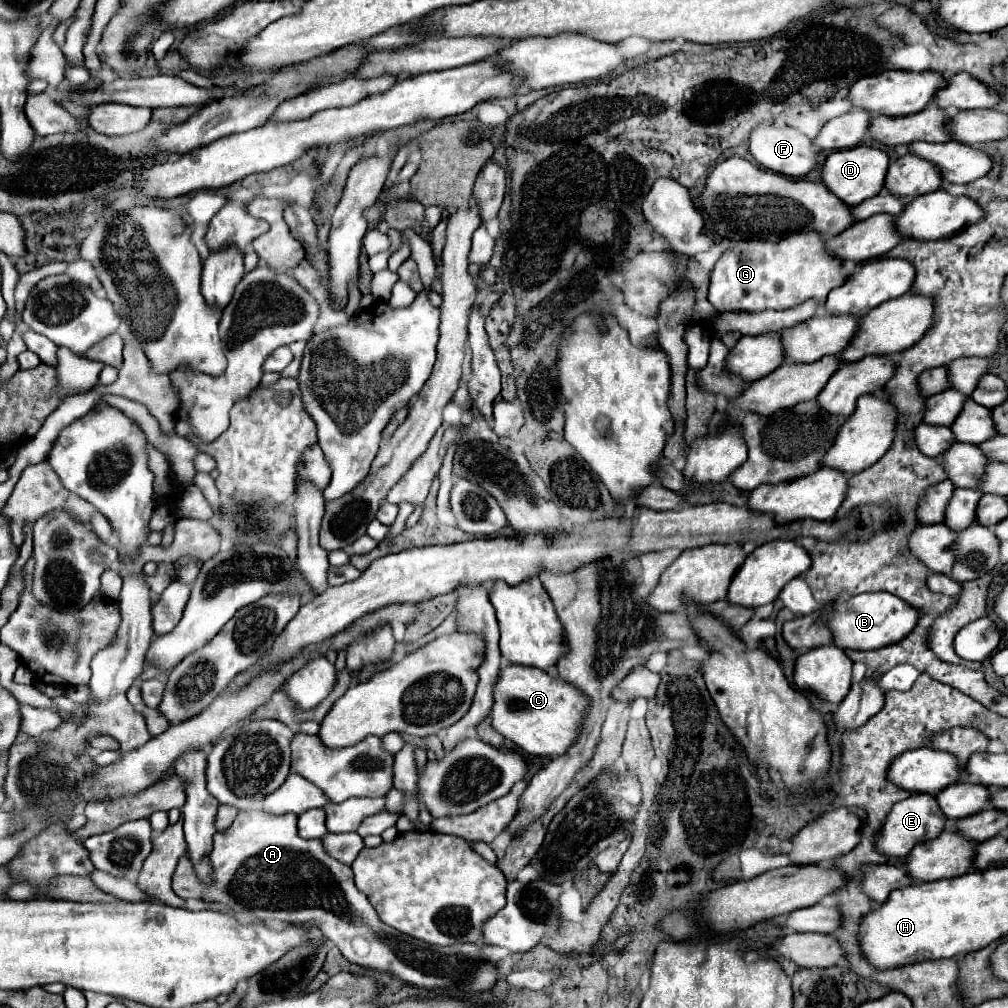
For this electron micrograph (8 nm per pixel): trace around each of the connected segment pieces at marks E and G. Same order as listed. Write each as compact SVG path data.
M911 794L909 798L897 802L891 808L889 816L885 818L881 832L877 836L877 852L881 852L883 856L891 856L891 858L901 860L913 850L913 846L917 846L925 840L937 838L943 832L945 822L947 822L947 818L931 794Z
M797 232L785 236L781 242L767 242L767 240L743 240L737 242L731 250L727 250L711 272L709 282L709 296L707 300L719 312L761 312L761 310L787 310L793 308L809 298L815 298L819 306L825 304L827 294L841 286L845 276L841 272L841 260L829 256L825 252L825 244L821 234L817 232Z

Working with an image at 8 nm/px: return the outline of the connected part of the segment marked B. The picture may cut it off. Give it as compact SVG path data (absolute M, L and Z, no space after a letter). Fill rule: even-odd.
M889 592L857 594L849 600L833 600L825 604L825 608L833 608L833 612L829 612L829 628L833 628L833 644L843 650L877 650L889 646L905 638L917 622L917 610Z

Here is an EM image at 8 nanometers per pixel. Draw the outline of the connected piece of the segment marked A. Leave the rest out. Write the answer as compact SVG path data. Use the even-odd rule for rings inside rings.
M261 810L239 812L235 822L225 830L215 834L215 844L211 852L211 868L213 868L213 884L207 884L205 890L199 890L197 874L193 872L193 864L189 864L189 856L185 854L177 870L173 874L173 890L179 898L199 898L203 902L217 902L231 910L233 914L255 916L263 922L289 922L289 924L305 924L311 922L317 926L327 940L331 940L341 954L363 968L371 968L375 972L387 972L403 980L405 984L423 988L423 990L453 990L459 994L475 994L487 992L497 982L497 966L481 956L481 948L475 944L453 944L453 946L431 946L417 938L405 936L395 928L383 924L367 900L363 892L353 884L353 870L337 860L333 860L321 840L305 840L297 834L297 816L283 814L271 816Z

